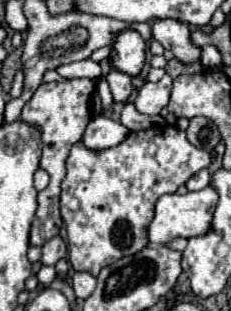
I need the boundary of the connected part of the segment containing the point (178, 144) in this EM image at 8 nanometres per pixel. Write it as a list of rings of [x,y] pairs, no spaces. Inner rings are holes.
[[[153,125],[149,129],[129,133],[123,143],[109,149],[89,149],[83,141],[71,147],[65,161],[67,173],[61,181],[61,217],[67,227],[69,243],[69,263],[75,271],[89,271],[97,275],[103,267],[115,263],[121,257],[135,255],[139,249],[147,247],[147,221],[155,209],[155,201],[165,193],[175,193],[179,185],[187,183],[199,169],[209,167],[211,157],[207,151],[193,147],[187,141],[185,131],[173,125]]]

